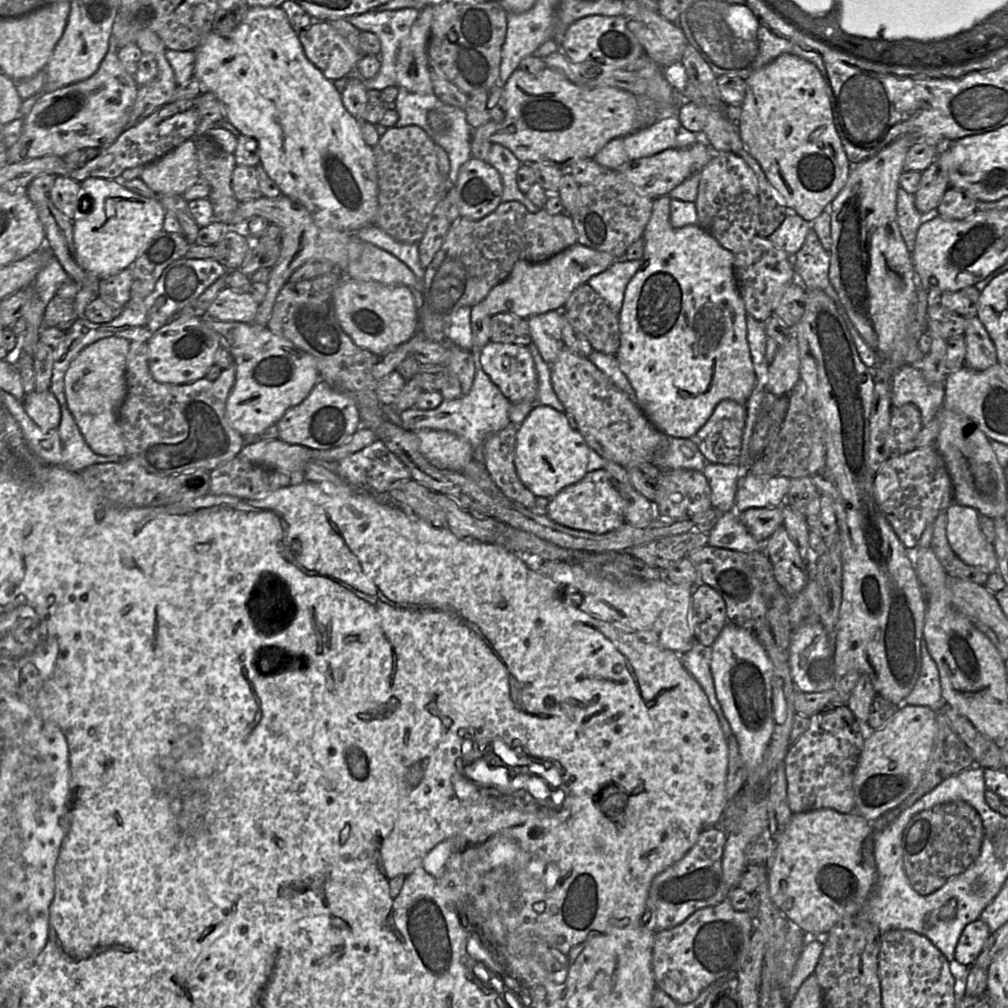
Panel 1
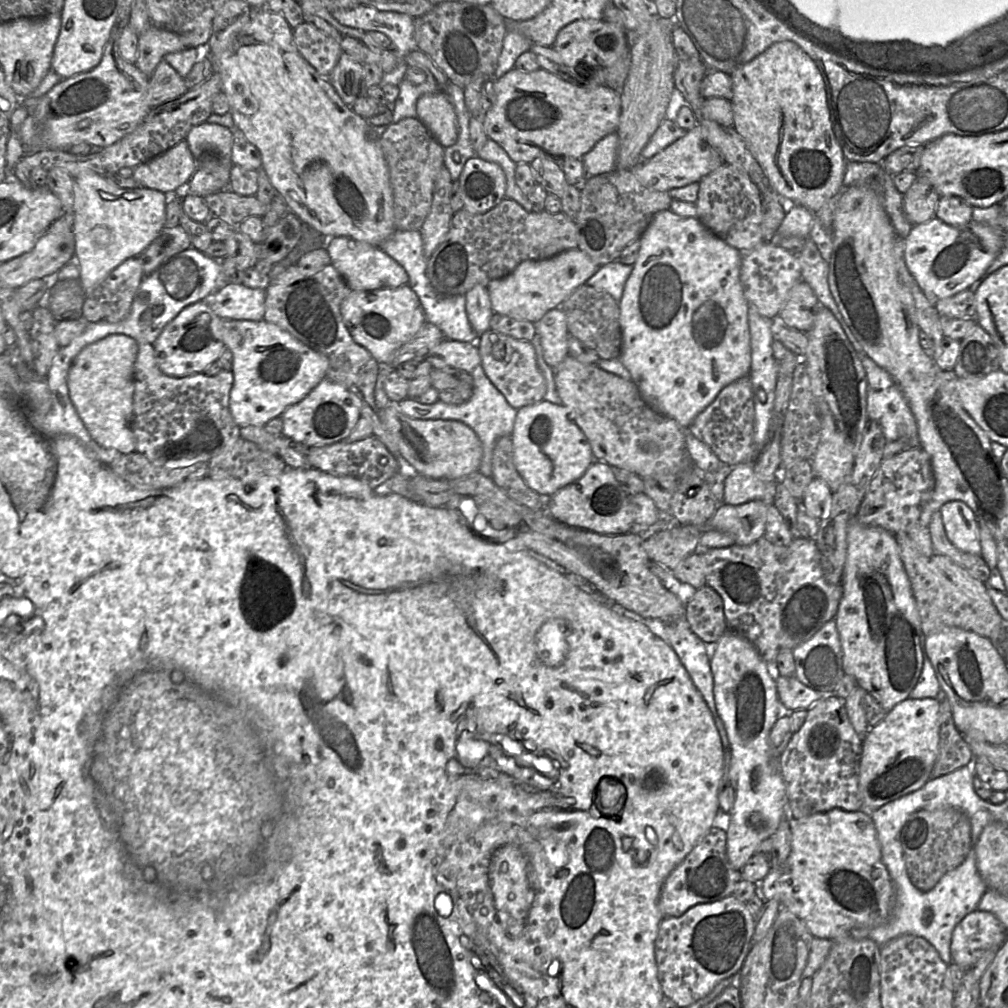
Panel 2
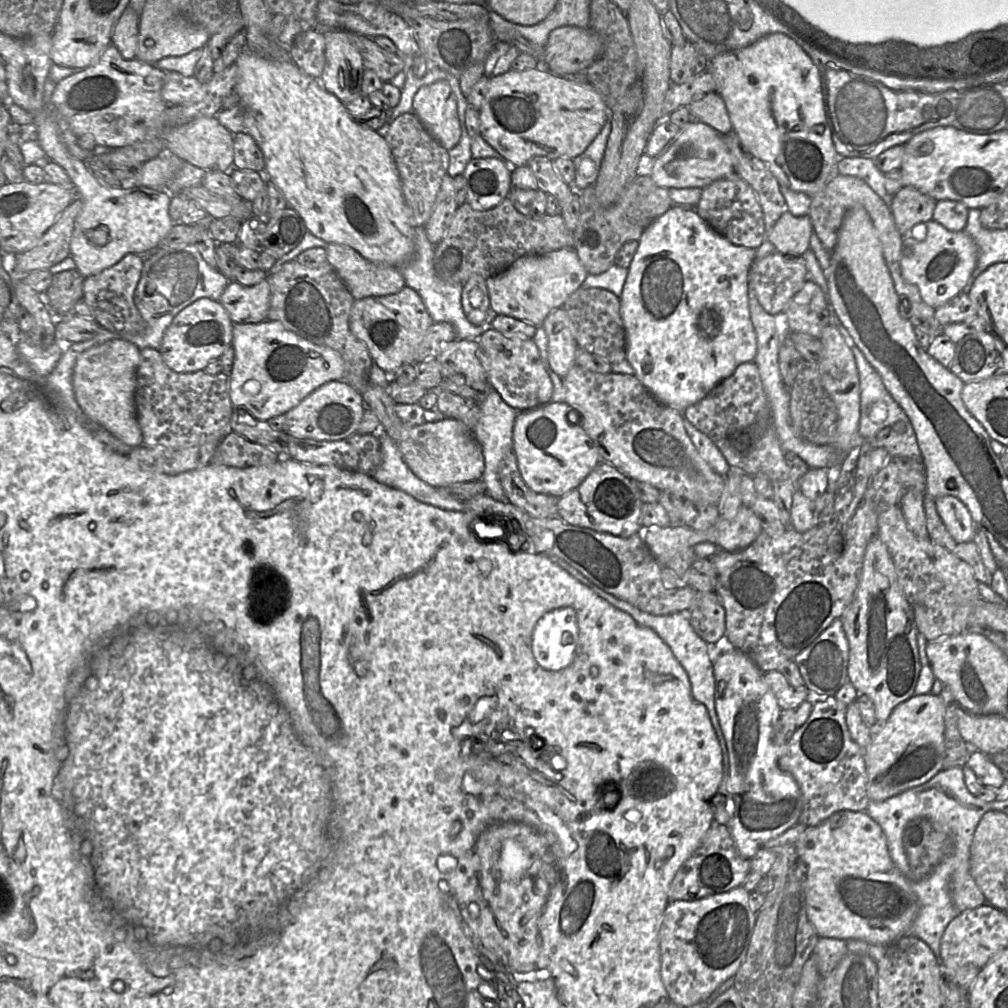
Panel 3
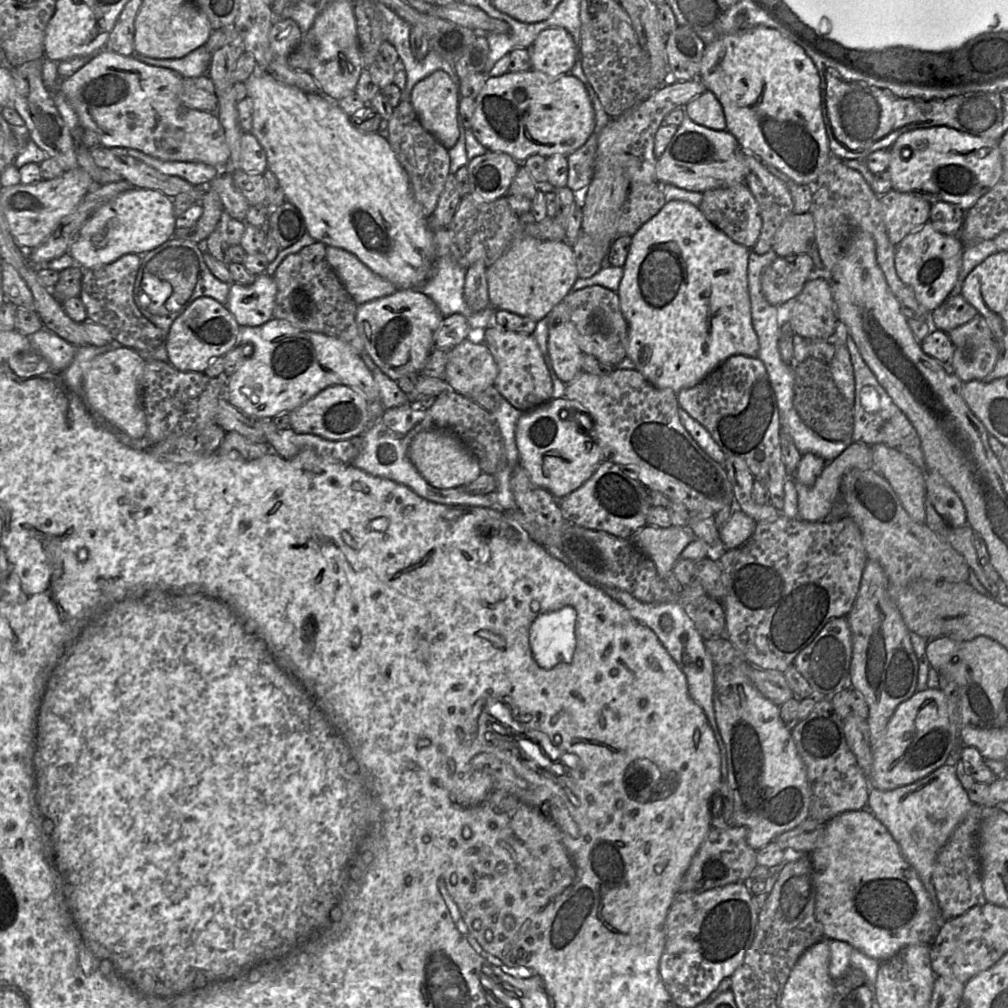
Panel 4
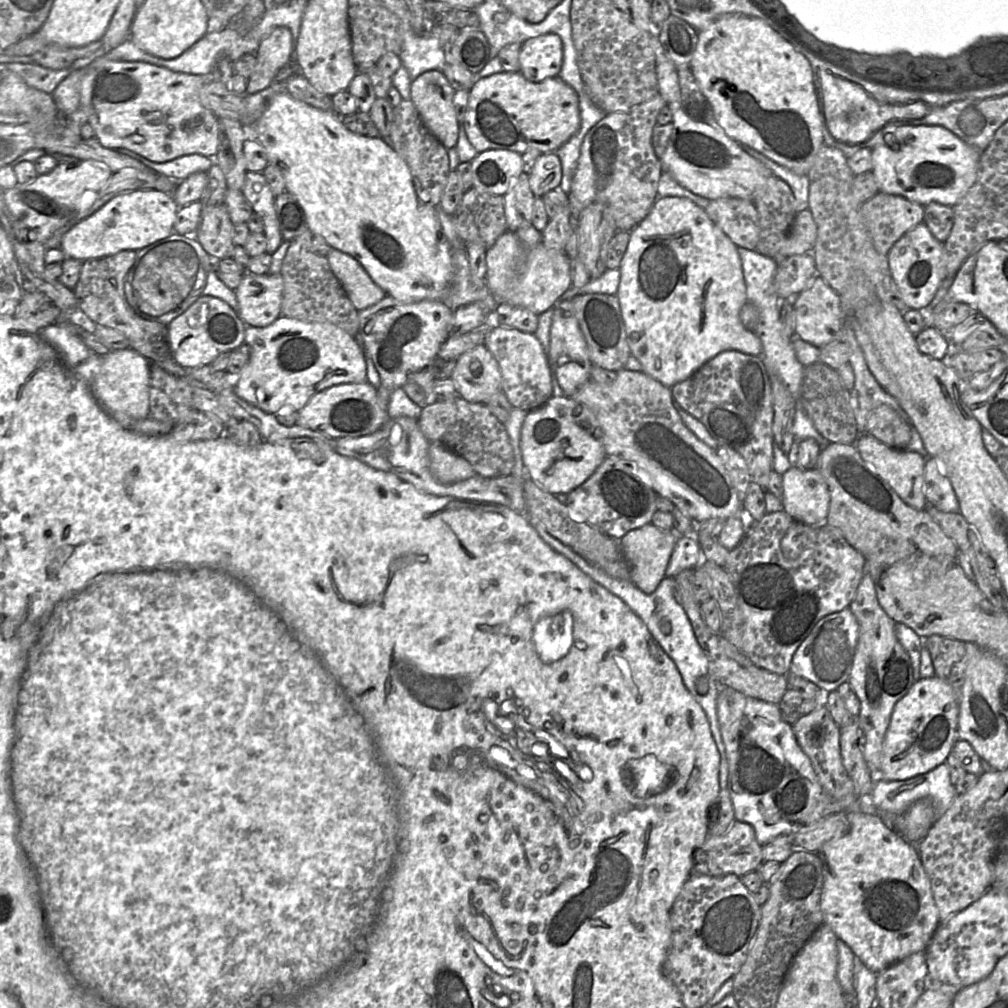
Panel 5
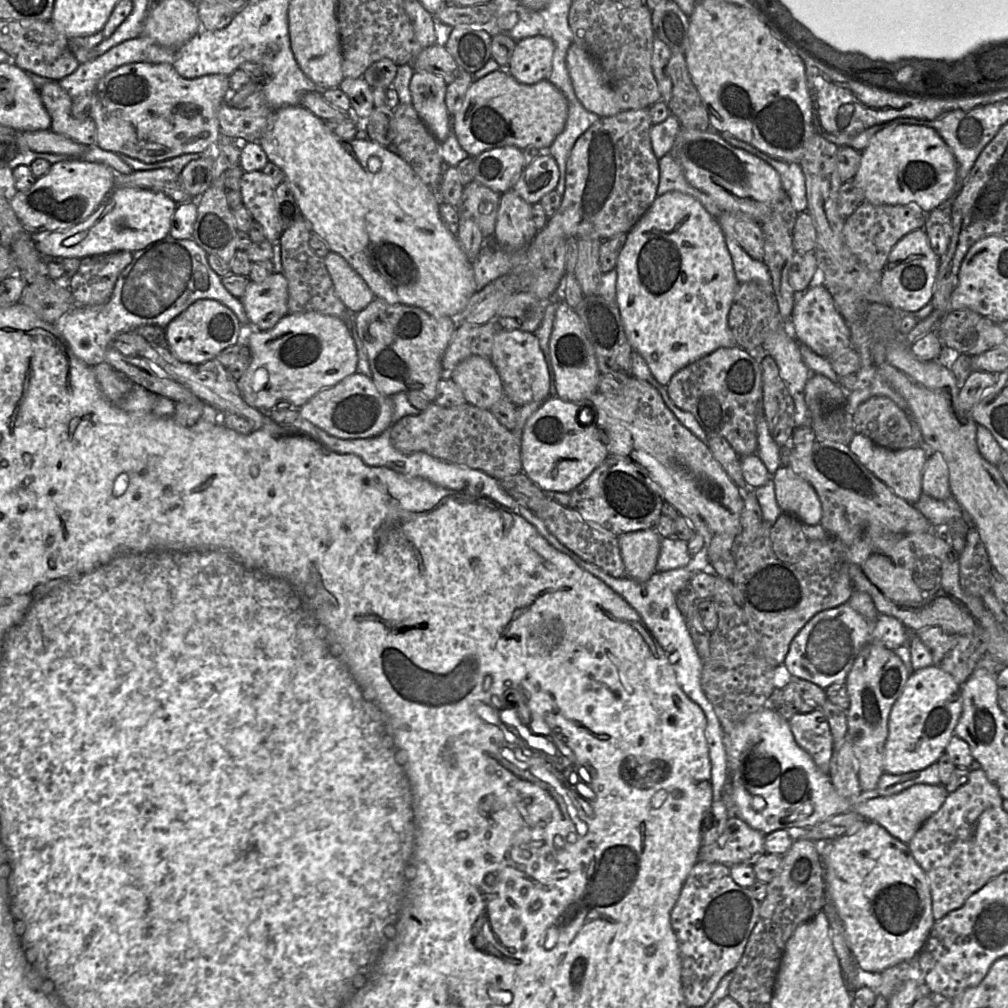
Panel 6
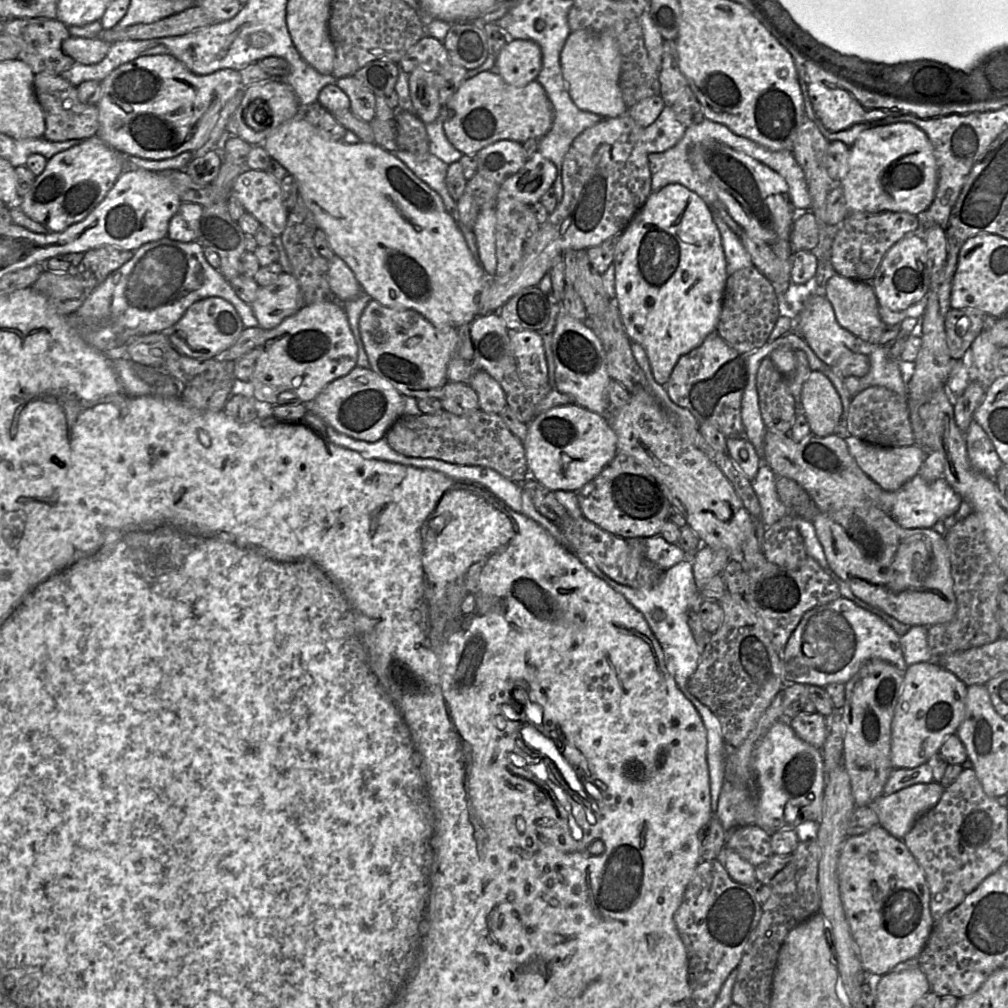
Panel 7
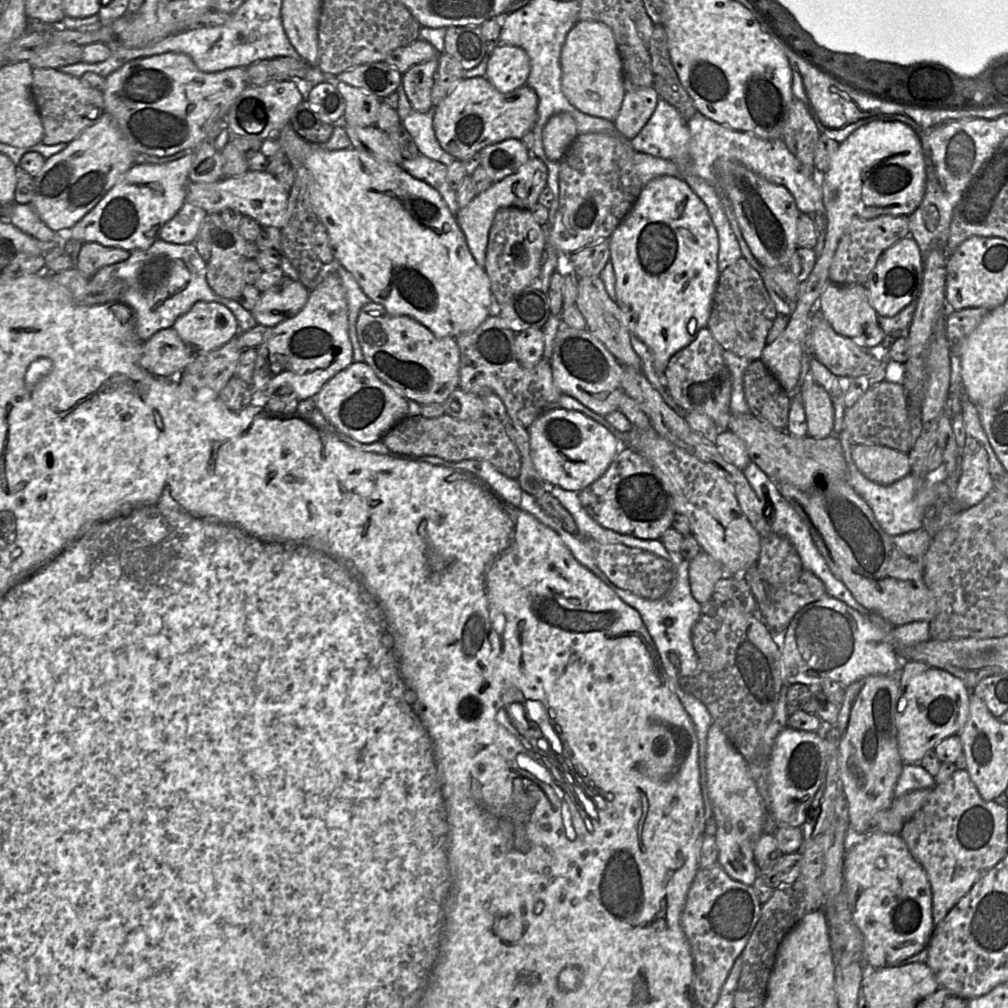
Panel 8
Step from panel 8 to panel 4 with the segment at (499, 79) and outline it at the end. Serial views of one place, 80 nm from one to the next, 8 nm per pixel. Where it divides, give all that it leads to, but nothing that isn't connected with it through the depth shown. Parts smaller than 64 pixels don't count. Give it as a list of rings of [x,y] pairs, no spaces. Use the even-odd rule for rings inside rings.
[[[557,27],[539,33],[529,48],[532,69],[549,76],[570,74],[578,59],[578,46],[565,29]]]

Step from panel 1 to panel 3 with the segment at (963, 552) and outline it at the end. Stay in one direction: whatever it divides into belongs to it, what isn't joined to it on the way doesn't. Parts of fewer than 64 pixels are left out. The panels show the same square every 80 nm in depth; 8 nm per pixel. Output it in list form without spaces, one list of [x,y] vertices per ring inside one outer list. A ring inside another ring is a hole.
[[[941,496],[935,499],[936,509],[949,534],[957,542],[974,540],[976,526],[967,506],[955,496]]]

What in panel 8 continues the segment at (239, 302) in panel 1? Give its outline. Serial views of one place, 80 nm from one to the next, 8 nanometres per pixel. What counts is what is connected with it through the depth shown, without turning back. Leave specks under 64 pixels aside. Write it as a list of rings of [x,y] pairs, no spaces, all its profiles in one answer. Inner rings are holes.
[[[283,275],[277,284],[261,293],[251,312],[257,324],[275,327],[298,314],[305,306],[309,293],[299,280]]]

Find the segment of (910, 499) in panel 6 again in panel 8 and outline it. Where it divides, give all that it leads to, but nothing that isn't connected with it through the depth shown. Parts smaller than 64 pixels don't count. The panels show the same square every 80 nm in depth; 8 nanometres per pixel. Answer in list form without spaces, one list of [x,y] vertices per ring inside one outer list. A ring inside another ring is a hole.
[[[853,444],[852,459],[869,480],[890,485],[911,472],[908,454],[882,445]]]

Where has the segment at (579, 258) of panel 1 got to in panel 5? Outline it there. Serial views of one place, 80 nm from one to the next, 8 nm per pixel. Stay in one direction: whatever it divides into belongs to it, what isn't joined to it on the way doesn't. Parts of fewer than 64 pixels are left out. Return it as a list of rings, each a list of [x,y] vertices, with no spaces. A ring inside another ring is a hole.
[[[507,231],[502,234],[495,244],[487,250],[486,286],[498,303],[508,303],[522,307],[540,316],[547,310],[554,308],[560,297],[572,286],[571,260],[565,251],[546,248],[543,243],[527,247],[517,237],[515,232]]]

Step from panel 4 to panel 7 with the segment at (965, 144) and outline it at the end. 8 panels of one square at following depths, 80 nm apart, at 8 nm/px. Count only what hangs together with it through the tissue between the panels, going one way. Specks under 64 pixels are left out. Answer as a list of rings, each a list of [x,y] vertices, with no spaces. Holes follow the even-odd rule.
[[[912,123],[880,125],[861,132],[849,147],[847,170],[840,180],[849,213],[907,212],[918,215],[932,203],[937,186],[933,147]]]

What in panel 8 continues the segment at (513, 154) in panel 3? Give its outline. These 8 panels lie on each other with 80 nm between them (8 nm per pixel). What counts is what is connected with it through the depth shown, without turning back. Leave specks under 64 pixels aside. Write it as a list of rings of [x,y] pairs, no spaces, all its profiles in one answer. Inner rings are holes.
[[[485,76],[463,78],[451,93],[435,107],[433,128],[439,144],[447,153],[458,160],[466,160],[488,145],[510,138],[521,139],[526,133],[532,131],[538,118],[538,102],[537,93],[527,85],[508,93],[502,93]]]

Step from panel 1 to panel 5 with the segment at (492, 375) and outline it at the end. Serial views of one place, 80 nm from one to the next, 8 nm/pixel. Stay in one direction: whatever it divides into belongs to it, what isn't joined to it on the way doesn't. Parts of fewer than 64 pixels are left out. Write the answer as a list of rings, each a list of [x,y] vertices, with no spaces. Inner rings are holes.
[[[498,325],[487,331],[485,345],[498,362],[502,375],[502,391],[514,408],[532,411],[550,400],[553,396],[550,368],[535,334]]]

